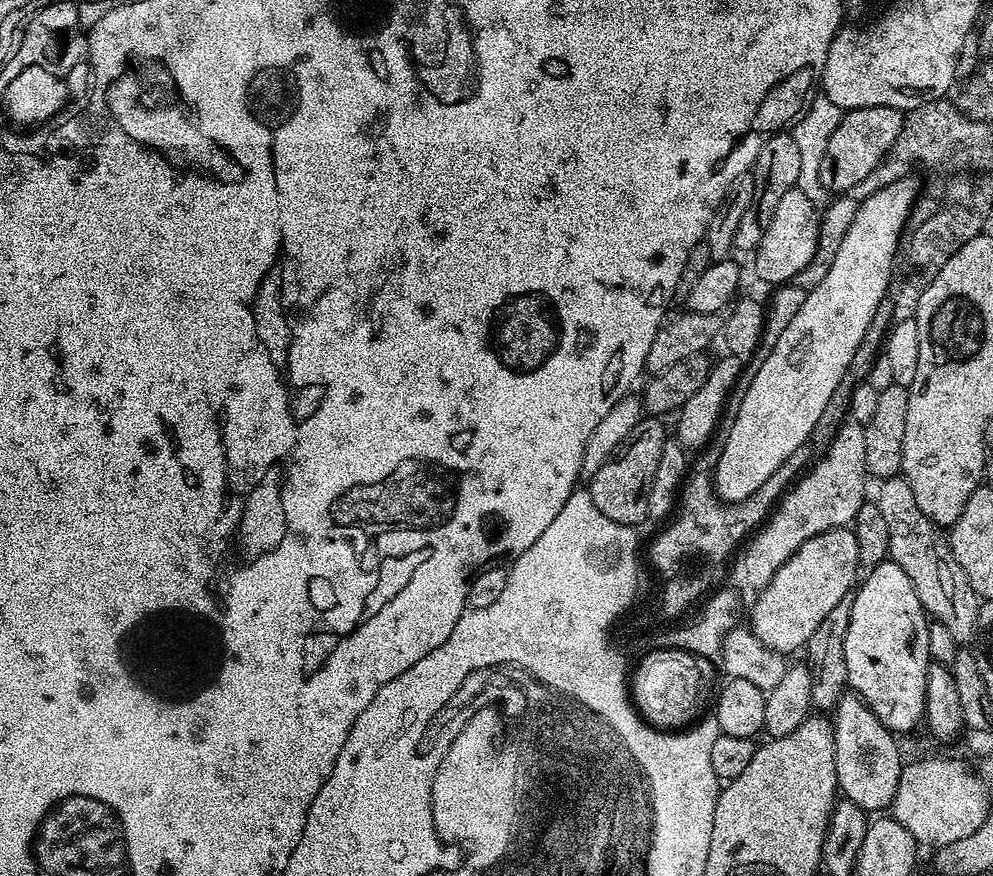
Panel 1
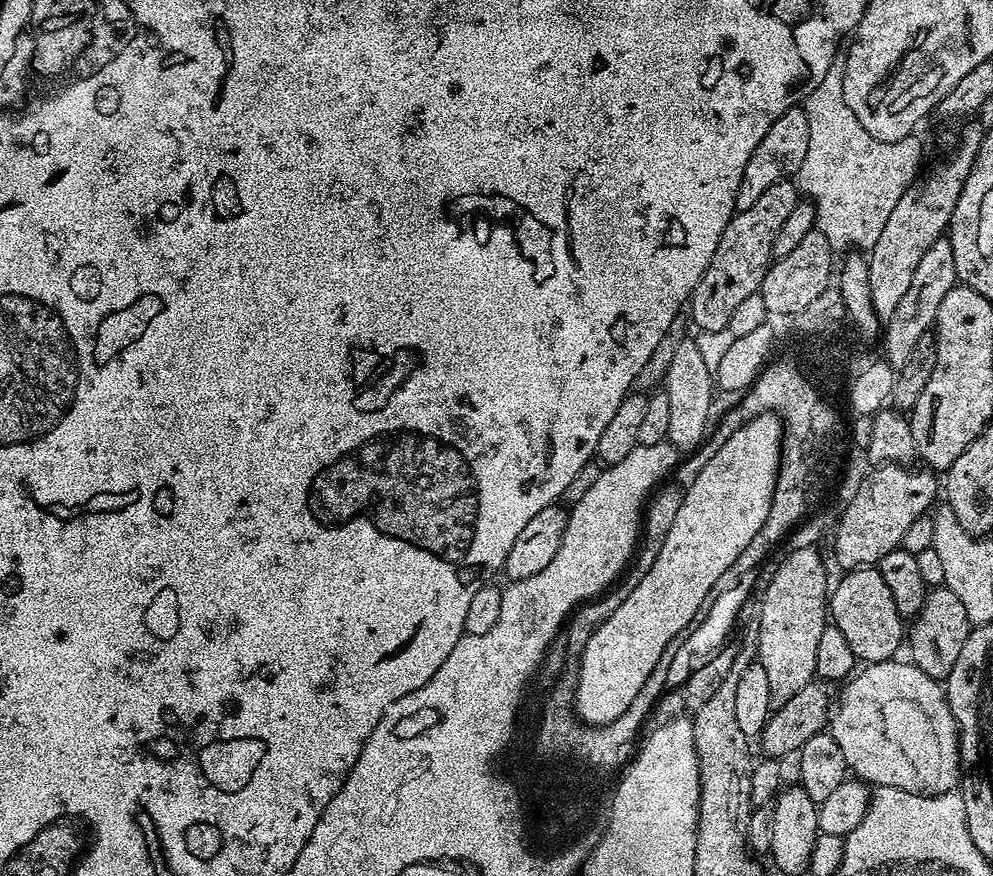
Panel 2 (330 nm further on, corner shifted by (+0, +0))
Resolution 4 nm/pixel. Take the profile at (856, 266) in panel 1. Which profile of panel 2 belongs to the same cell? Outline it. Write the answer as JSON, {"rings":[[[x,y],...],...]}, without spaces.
{"rings":[[[764,412],[734,430],[734,434],[726,438],[722,450],[713,452],[710,462],[706,462],[683,489],[674,522],[670,522],[662,550],[654,558],[653,566],[642,582],[629,590],[626,600],[593,630],[580,655],[574,711],[585,725],[609,724],[625,713],[662,654],[669,651],[677,637],[689,631],[690,620],[698,613],[698,606],[713,589],[714,582],[738,562],[742,550],[746,550],[754,534],[762,530],[762,522],[766,522],[770,514],[776,475],[780,472],[780,445],[783,443],[784,421],[775,412]]]}

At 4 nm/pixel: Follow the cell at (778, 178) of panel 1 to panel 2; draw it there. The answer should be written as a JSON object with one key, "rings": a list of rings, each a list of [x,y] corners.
{"rings":[[[791,179],[774,182],[774,186],[769,186],[758,197],[758,202],[750,206],[750,210],[736,212],[726,230],[722,230],[722,238],[718,238],[718,250],[714,250],[710,266],[706,266],[698,286],[694,286],[692,291],[692,320],[700,332],[717,332],[728,327],[734,309],[745,298],[750,298],[750,294],[759,292],[762,278],[768,273],[768,265],[774,259],[774,238],[778,238],[778,230],[782,230],[797,199],[798,188]]]}

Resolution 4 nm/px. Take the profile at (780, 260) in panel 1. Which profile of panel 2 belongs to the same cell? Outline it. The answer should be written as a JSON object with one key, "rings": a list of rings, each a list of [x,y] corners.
{"rings":[[[813,230],[790,250],[790,254],[773,259],[768,265],[768,273],[762,278],[759,293],[762,302],[766,302],[768,314],[791,314],[805,310],[810,302],[816,301],[822,290],[833,283],[834,264],[832,268],[834,249],[826,242],[826,234]]]}

